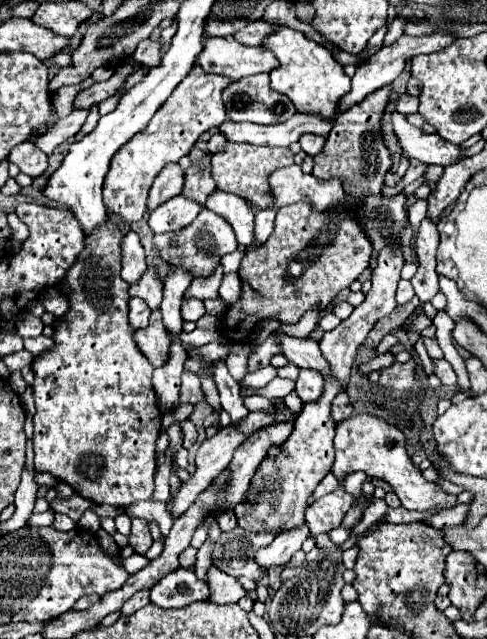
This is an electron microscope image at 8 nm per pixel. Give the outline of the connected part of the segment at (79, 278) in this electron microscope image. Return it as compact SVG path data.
M107 221L85 235L85 249L69 267L59 291L69 299L69 311L57 317L53 325L55 345L33 359L35 381L31 383L35 399L35 469L47 471L69 483L79 495L93 503L129 507L135 501L149 499L155 483L155 441L161 433L161 411L153 391L153 367L139 351L129 325L129 285L121 279L121 241L123 233L115 221Z

